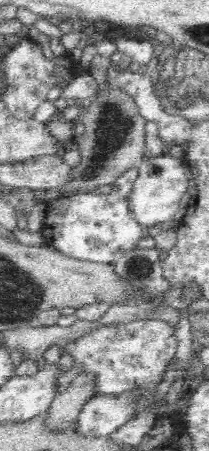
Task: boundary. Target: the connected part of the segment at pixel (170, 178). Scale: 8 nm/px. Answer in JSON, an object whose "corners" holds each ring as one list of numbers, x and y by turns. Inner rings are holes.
{"corners":[[169,153,160,157,141,160,138,167,138,177,127,195,127,202,133,216,142,226,154,227,158,223,166,223,173,219,180,209,182,197,189,192,189,175,183,164,183,159,175,158]]}

